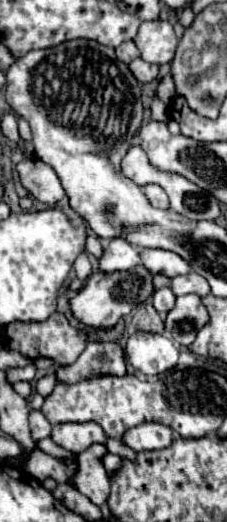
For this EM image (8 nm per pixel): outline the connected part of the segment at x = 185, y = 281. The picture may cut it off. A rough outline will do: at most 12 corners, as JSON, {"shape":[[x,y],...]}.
{"shape":[[196,272],[172,278],[176,296],[208,296],[210,284]]}

